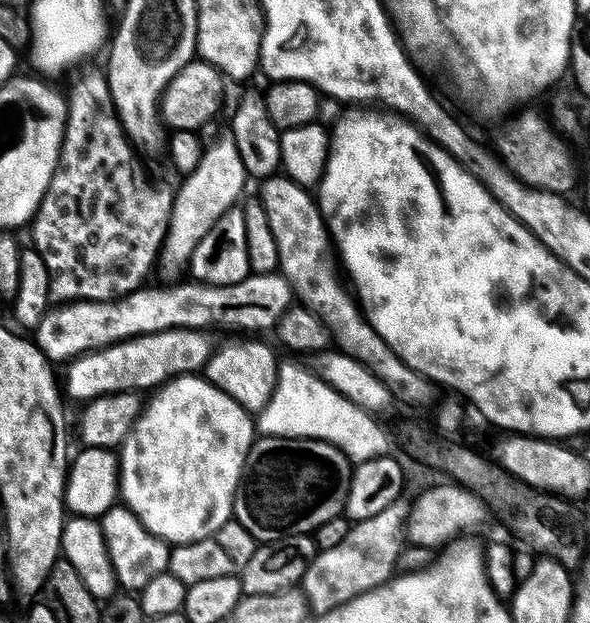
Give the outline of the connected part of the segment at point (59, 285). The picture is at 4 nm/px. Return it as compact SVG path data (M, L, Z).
M105 74L86 75L74 87L74 92L69 92L68 102L70 105L70 120L66 126L66 140L62 146L62 156L58 162L58 171L52 177L52 185L42 202L42 209L34 216L32 228L34 227L33 250L44 257L44 265L48 272L50 281L50 297L55 304L71 305L78 303L112 303L118 299L124 299L133 294L134 291L143 290L147 286L150 274L154 271L154 266L158 263L158 255L163 254L166 238L170 235L170 222L174 213L175 188L169 187L166 183L157 183L154 179L146 176L146 171L138 167L138 155L135 144L132 142L128 132L122 127L122 118L118 115L118 109L114 104L110 80Z

